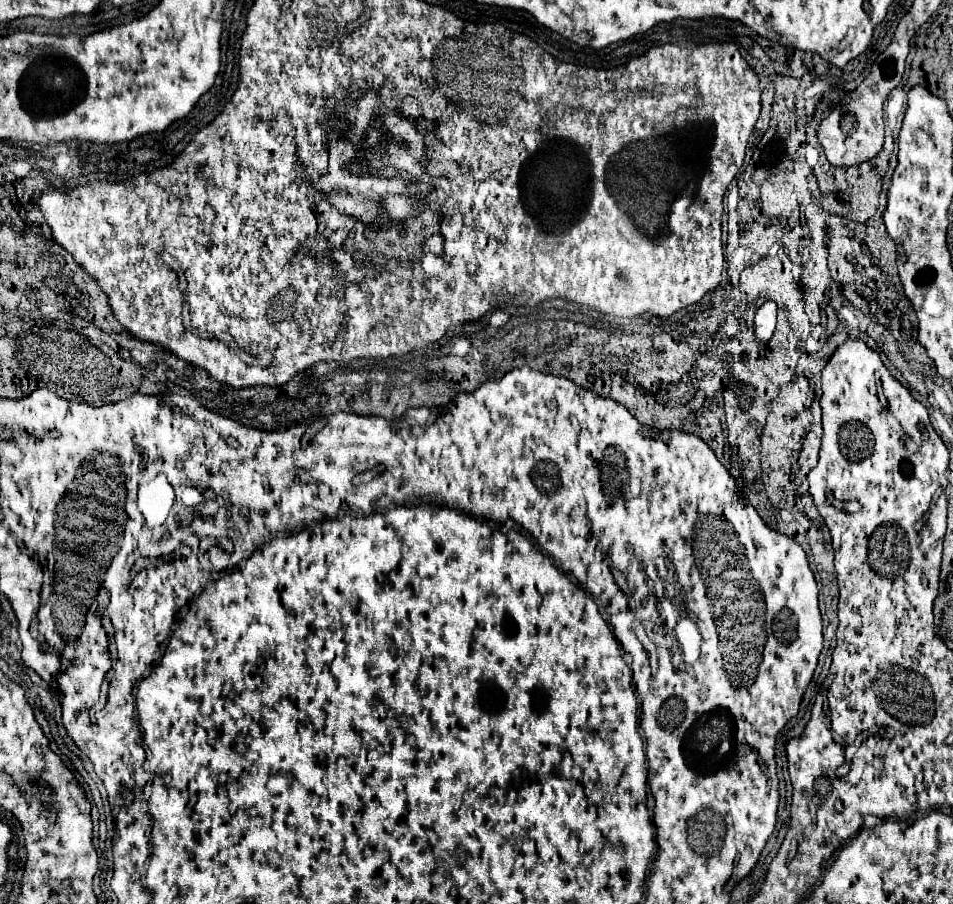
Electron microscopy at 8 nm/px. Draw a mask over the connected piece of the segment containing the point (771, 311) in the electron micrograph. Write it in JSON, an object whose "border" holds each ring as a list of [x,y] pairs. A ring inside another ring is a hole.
{"border":[[[767,300],[761,304],[761,308],[755,312],[755,340],[765,344],[771,340],[777,324],[777,304],[773,300]]]}

